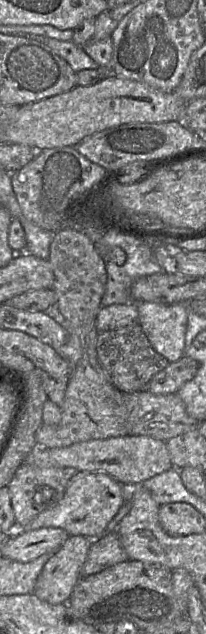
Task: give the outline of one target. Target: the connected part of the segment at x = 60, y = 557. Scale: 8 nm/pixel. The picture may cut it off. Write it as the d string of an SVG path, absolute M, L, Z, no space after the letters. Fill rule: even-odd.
M70 535L55 551L39 574L33 594L50 604L67 603L82 569L92 540L82 535Z

